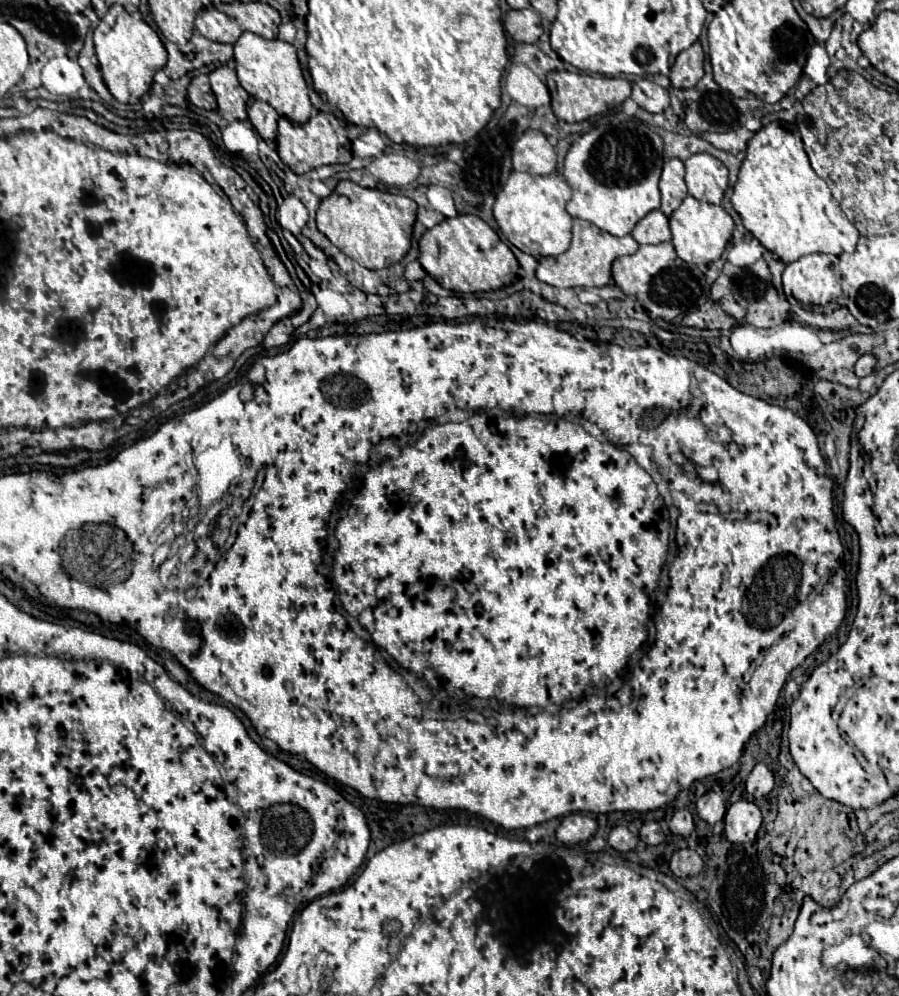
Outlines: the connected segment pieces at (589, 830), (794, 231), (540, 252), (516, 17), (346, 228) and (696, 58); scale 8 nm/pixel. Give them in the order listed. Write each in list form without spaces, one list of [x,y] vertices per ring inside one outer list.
[[[570,813],[562,819],[560,827],[556,829],[556,839],[564,845],[576,845],[580,841],[590,839],[596,833],[596,821],[582,813]]]
[[[772,121],[748,141],[732,193],[732,207],[742,217],[744,227],[784,263],[798,261],[810,253],[852,253],[860,237],[832,197],[826,181],[810,167],[800,131],[792,123]]]
[[[512,171],[506,185],[496,195],[494,217],[502,235],[520,251],[534,257],[560,255],[570,247],[572,217],[566,213],[566,203],[572,197],[570,185],[558,175],[530,175]]]
[[[532,9],[508,11],[504,17],[504,29],[518,43],[536,43],[542,35],[540,15]]]
[[[340,181],[332,195],[320,201],[316,213],[318,231],[366,269],[384,269],[398,263],[408,253],[414,219],[416,203],[412,199],[378,189],[366,189],[352,181]]]
[[[694,43],[690,49],[682,51],[676,57],[674,67],[670,69],[670,81],[676,89],[690,89],[694,87],[704,75],[704,51],[700,43]]]

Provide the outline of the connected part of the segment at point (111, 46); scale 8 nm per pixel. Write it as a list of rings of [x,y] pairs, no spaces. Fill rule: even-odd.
[[[112,5],[100,19],[94,29],[94,47],[104,83],[120,103],[138,103],[140,97],[150,91],[154,73],[162,69],[168,59],[158,33],[142,19],[138,11],[130,14],[122,5]]]

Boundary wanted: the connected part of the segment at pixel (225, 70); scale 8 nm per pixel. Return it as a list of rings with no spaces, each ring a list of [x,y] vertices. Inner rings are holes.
[[[234,60],[210,73],[210,87],[218,101],[218,113],[226,121],[246,119],[246,105],[250,101],[250,95],[238,83]]]

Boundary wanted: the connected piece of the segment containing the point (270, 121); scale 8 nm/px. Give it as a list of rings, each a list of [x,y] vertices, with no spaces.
[[[252,101],[248,105],[248,119],[260,133],[264,141],[274,141],[276,139],[276,121],[278,113],[264,101]]]

